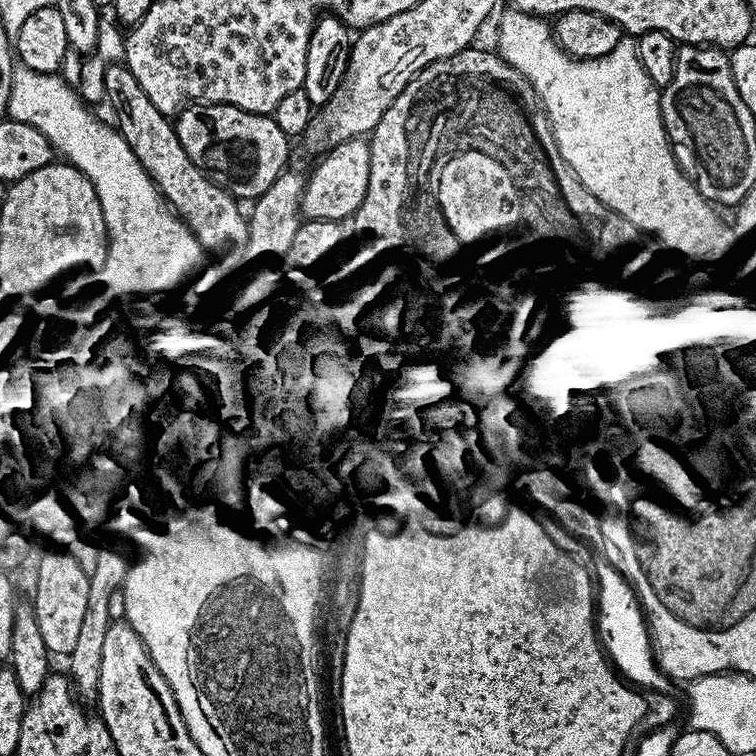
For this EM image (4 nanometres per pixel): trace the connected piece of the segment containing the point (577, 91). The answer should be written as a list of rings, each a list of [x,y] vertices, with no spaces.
[[[508,10],[500,20],[500,33],[496,40],[500,43],[498,55],[514,66],[514,70],[521,72],[536,91],[540,106],[548,115],[562,158],[580,179],[582,186],[586,186],[586,190],[598,198],[598,202],[622,214],[622,218],[655,238],[677,257],[720,258],[725,255],[723,252],[738,240],[737,233],[731,223],[724,221],[723,224],[720,221],[716,213],[719,211],[696,189],[691,176],[681,168],[676,155],[672,153],[672,144],[660,113],[661,89],[656,88],[654,82],[650,82],[650,74],[642,70],[642,62],[636,57],[635,39],[621,38],[618,46],[614,46],[614,50],[602,58],[577,60],[561,48],[553,25],[547,19],[531,16],[529,12]]]

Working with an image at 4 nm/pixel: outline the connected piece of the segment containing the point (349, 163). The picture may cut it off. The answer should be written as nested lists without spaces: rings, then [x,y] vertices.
[[[364,138],[347,140],[335,145],[328,157],[313,170],[304,181],[304,193],[300,203],[300,214],[304,220],[338,220],[355,217],[362,198],[366,198],[366,186],[370,182],[369,141]]]

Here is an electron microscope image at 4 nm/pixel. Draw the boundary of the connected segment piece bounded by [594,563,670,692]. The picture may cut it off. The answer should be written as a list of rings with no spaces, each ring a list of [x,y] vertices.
[[[597,563],[594,568],[594,580],[598,585],[598,636],[605,653],[610,657],[611,663],[633,685],[645,684],[643,686],[645,689],[668,692],[669,677],[660,671],[654,659],[650,628],[632,585],[611,563],[599,564]]]

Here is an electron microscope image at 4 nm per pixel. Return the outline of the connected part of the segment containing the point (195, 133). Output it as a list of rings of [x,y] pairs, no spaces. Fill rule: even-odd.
[[[193,102],[176,113],[174,123],[182,150],[190,154],[203,172],[241,201],[255,202],[289,167],[290,137],[282,134],[271,115],[247,112],[229,104]]]

